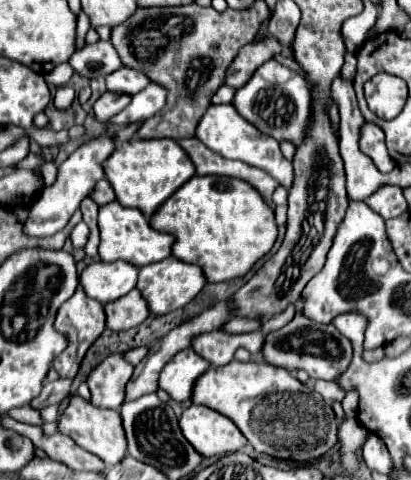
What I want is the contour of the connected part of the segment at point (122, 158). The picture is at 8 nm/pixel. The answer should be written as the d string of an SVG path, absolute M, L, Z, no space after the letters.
M129 139L103 161L103 169L117 201L125 207L141 209L147 217L151 217L167 197L195 175L187 153L173 139Z

